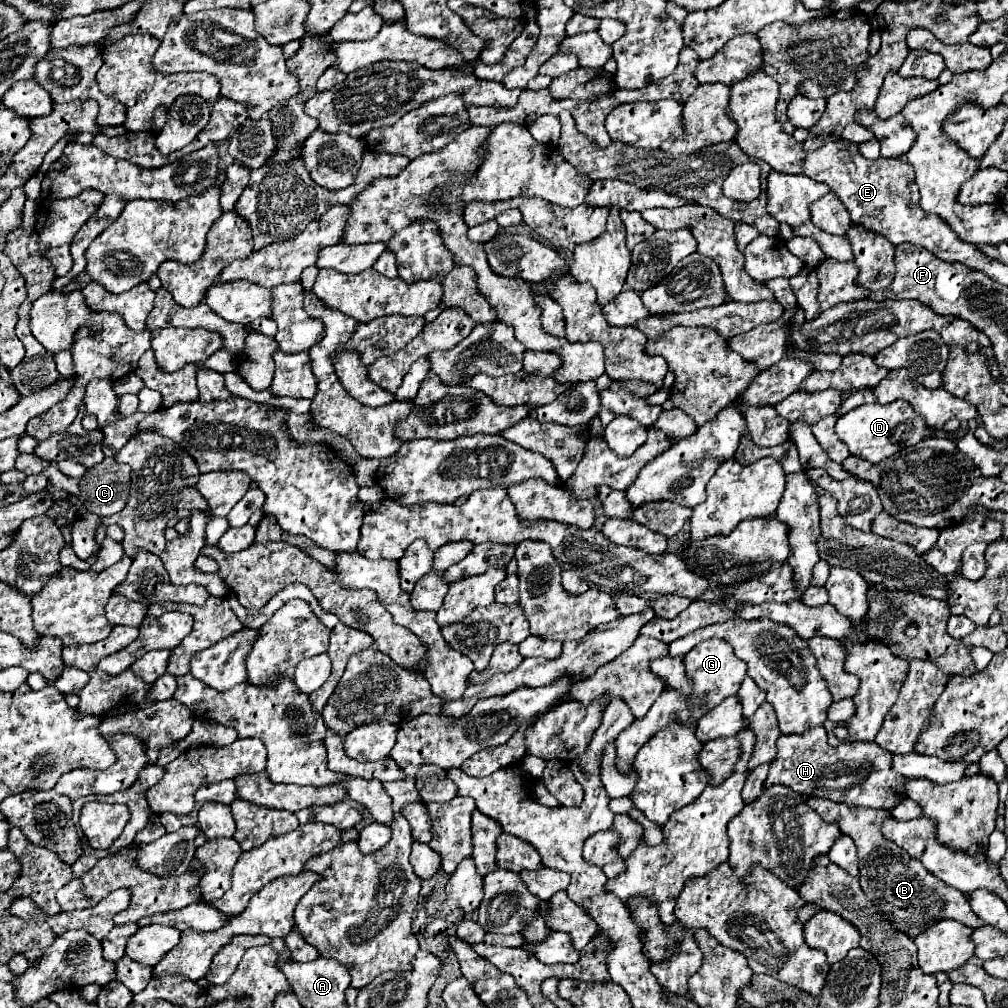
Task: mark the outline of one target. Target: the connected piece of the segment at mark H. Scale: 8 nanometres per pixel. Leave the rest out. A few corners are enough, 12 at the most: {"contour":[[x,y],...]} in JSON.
{"contour":[[782,734],[766,788],[892,810],[904,778],[876,742]]}

